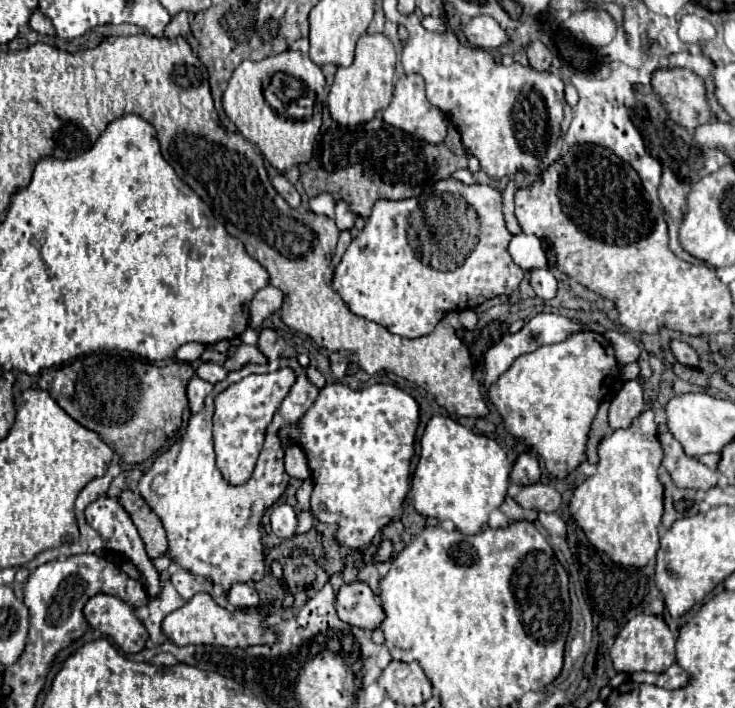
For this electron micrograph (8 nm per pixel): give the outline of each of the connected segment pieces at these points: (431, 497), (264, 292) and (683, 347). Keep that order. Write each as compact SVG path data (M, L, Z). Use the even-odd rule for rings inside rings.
M434 416L428 422L420 446L420 460L412 476L416 512L424 518L452 520L462 534L478 534L488 514L506 498L512 470L506 452L492 438L474 434L446 416Z
M264 286L262 290L256 292L252 304L250 304L250 328L260 328L262 322L274 314L276 310L280 310L282 306L282 298L284 294L280 290L276 290L274 286Z
M672 340L670 342L670 350L672 354L676 356L676 360L684 366L690 366L690 368L700 368L700 358L698 354L692 350L692 346L688 346L686 342L682 340Z

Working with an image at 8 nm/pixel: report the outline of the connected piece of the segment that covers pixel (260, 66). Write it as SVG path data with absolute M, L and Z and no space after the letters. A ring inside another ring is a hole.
M286 50L260 62L244 60L234 70L228 88L224 90L222 106L240 134L258 146L262 156L278 172L286 172L292 166L308 162L312 158L314 138L320 128L320 118L314 118L316 90L324 88L324 84L326 80L320 66L316 66L302 52ZM274 96L282 104L278 110L274 106Z

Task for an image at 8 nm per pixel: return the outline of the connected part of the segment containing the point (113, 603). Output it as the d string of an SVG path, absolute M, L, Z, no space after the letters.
M96 594L84 606L84 618L94 628L108 636L122 652L134 654L144 650L148 632L136 618L134 608L116 596Z

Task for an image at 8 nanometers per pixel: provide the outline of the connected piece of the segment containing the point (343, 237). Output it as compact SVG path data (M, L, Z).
M344 230L342 234L340 234L340 242L338 242L338 246L336 246L336 252L334 252L334 256L332 256L331 266L334 268L340 262L340 258L342 258L342 254L344 254L344 250L348 248L348 244L350 244L350 240L352 240L352 236L350 236L350 232L348 230Z

